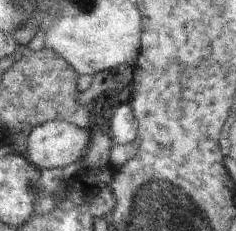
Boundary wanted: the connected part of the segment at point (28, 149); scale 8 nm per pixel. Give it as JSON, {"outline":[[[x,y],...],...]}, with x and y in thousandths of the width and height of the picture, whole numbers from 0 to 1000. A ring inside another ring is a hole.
{"outline":[[[233,515],[186,528],[114,584],[102,667],[140,723],[169,745],[191,732],[263,727],[301,740],[314,701],[343,697],[369,667],[386,589],[373,550],[347,550],[275,519]]]}

